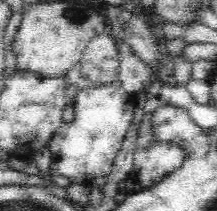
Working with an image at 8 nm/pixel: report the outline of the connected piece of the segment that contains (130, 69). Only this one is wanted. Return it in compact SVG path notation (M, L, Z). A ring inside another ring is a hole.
M118 37L116 44L119 60L118 79L121 87L134 96L145 89L153 70L141 59L141 56L131 50L127 40Z

